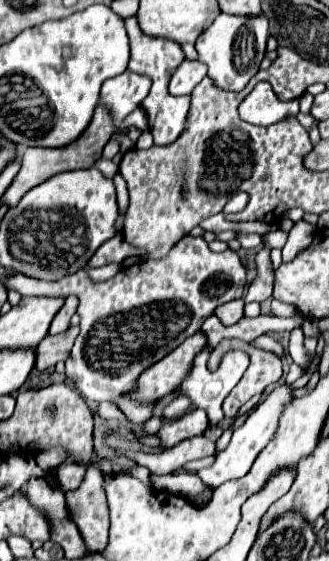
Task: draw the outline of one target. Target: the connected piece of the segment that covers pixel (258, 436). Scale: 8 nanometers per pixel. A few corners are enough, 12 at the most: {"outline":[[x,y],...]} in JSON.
{"outline":[[280,382],[197,472],[216,488],[244,476],[276,434],[294,388]]}

